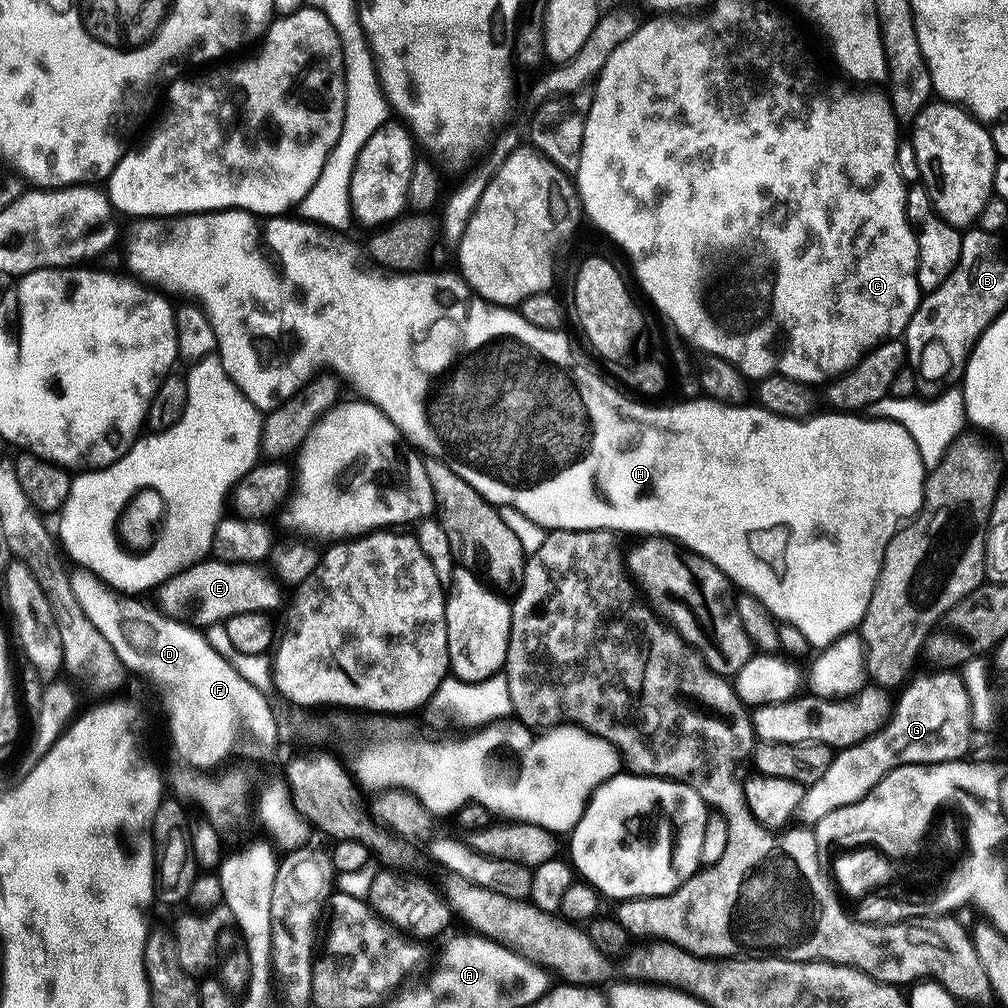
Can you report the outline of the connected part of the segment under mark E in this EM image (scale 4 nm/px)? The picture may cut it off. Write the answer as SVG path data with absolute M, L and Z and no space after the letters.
M205 558L199 560L196 564L191 564L186 570L182 570L178 574L174 574L169 580L164 581L159 588L155 589L154 596L156 596L155 603L158 605L160 611L166 613L170 618L182 621L183 624L191 624L193 628L199 628L201 630L208 629L211 624L223 624L225 620L234 618L234 614L246 614L247 612L266 612L271 613L272 608L276 608L280 604L280 591L282 591L281 585L277 583L275 579L272 579L266 572L264 574L263 567L255 564L231 564L225 560L217 560L215 558Z

